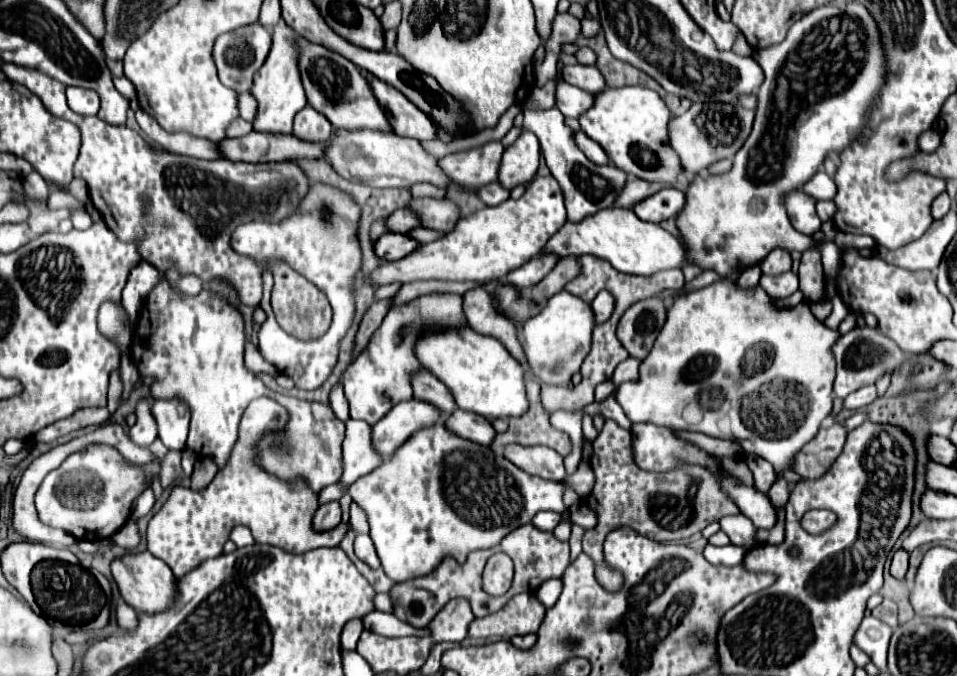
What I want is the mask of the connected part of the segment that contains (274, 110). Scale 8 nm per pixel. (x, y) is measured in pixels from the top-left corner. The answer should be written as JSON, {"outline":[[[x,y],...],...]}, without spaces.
{"outline":[[[279,22],[273,26],[273,46],[271,52],[257,72],[253,76],[253,86],[249,94],[257,100],[257,114],[253,120],[253,130],[257,132],[269,132],[269,134],[291,134],[293,132],[293,116],[307,104],[299,70],[297,70],[297,46],[295,46],[295,32]]]}

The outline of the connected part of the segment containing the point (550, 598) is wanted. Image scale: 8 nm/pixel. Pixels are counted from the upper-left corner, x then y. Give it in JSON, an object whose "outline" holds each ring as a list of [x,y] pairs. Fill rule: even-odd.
{"outline":[[[549,580],[549,582],[545,582],[535,594],[537,594],[539,602],[541,602],[545,608],[551,608],[551,606],[557,602],[559,594],[561,594],[561,580]]]}

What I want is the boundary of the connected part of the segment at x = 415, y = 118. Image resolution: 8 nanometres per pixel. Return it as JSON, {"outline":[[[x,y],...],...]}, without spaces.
{"outline":[[[363,72],[363,74],[365,78],[369,78],[373,96],[381,104],[395,134],[415,138],[415,140],[437,140],[433,122],[417,106],[413,106],[413,102],[409,102],[393,86],[381,82],[379,78],[373,78],[373,74],[369,72]]]}

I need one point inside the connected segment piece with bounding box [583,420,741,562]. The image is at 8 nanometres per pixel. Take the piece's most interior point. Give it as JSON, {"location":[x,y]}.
{"location":[624,495]}

